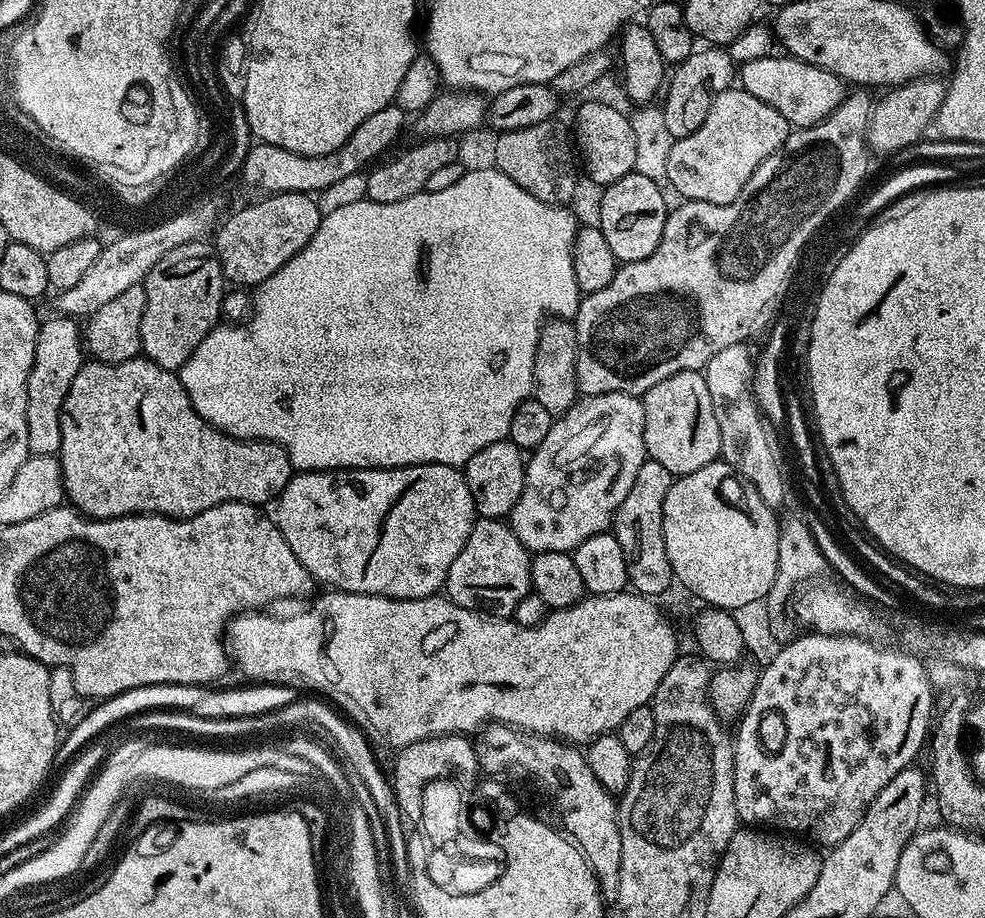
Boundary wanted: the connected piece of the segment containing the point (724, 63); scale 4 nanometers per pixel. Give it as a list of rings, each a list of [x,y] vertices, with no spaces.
[[[704,46],[701,52],[700,49],[694,50],[681,64],[675,65],[673,72],[676,73],[673,76],[671,73],[662,96],[662,107],[670,134],[673,138],[679,138],[686,134],[694,134],[694,130],[698,130],[698,126],[706,122],[712,99],[720,92],[733,87],[734,61],[723,47]]]

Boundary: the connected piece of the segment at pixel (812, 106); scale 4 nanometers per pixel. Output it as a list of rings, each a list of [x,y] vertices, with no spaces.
[[[769,54],[762,58],[745,60],[738,68],[738,84],[754,98],[766,102],[766,106],[774,106],[782,118],[793,129],[809,128],[822,122],[834,110],[838,110],[846,95],[845,81],[833,72],[822,70],[818,66],[810,66],[806,62],[787,54]]]

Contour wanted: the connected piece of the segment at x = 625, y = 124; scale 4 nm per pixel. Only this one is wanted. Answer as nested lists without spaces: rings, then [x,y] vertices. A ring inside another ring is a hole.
[[[600,100],[582,103],[574,118],[572,134],[580,155],[582,168],[599,187],[605,188],[626,174],[635,171],[637,146],[631,117],[618,108]]]

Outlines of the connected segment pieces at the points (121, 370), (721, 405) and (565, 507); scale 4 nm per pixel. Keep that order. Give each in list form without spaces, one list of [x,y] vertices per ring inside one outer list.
[[[137,358],[127,360],[121,364],[104,364],[101,360],[86,362],[74,376],[74,382],[70,384],[70,390],[62,402],[60,411],[60,469],[64,479],[64,494],[70,501],[71,507],[77,512],[91,516],[93,520],[113,520],[119,516],[170,516],[173,520],[188,520],[192,516],[202,514],[202,510],[210,510],[219,504],[226,502],[242,502],[264,506],[264,503],[275,501],[280,491],[288,484],[288,480],[294,475],[294,469],[288,452],[280,444],[269,440],[239,440],[219,432],[213,424],[203,420],[194,410],[186,390],[182,386],[179,375],[162,366],[158,366],[153,360]]]
[[[747,343],[726,346],[726,350],[718,350],[714,358],[702,370],[706,378],[706,390],[710,390],[710,402],[714,406],[714,418],[718,418],[718,434],[720,435],[720,456],[723,463],[731,466],[733,473],[738,477],[745,476],[756,487],[759,503],[767,504],[776,510],[784,500],[784,472],[780,469],[780,460],[772,449],[772,440],[768,437],[769,425],[761,415],[756,404],[755,390],[752,389],[754,375],[754,352],[748,349]]]
[[[611,392],[577,399],[569,412],[557,416],[550,426],[550,434],[527,457],[524,469],[522,498],[518,500],[510,517],[510,527],[518,542],[529,553],[576,551],[586,538],[611,529],[622,498],[630,494],[638,466],[646,458],[644,450],[644,402],[631,392]]]

